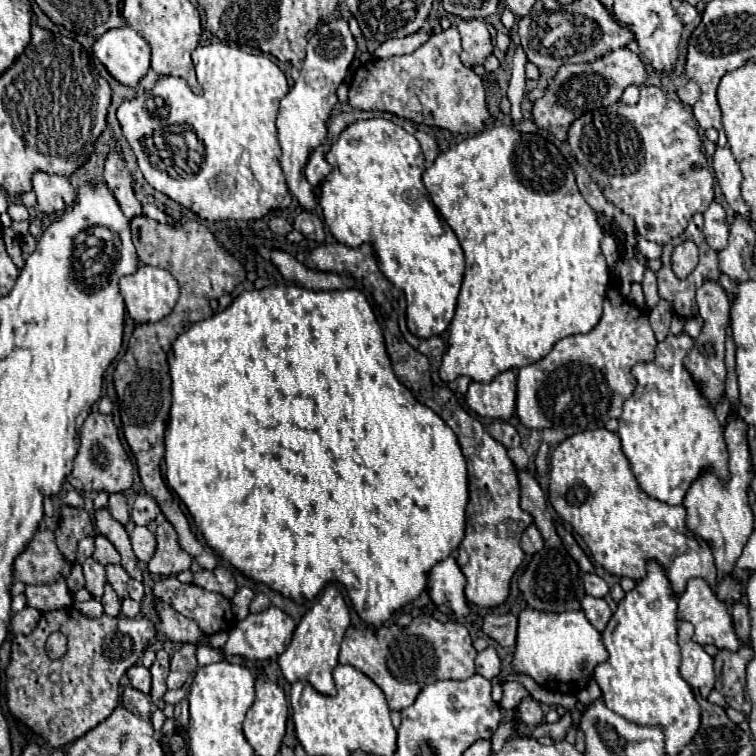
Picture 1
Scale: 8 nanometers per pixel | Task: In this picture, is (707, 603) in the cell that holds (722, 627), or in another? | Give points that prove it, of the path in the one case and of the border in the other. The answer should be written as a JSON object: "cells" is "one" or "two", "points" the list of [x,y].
{"cells":"one","points":[[716,613]]}

